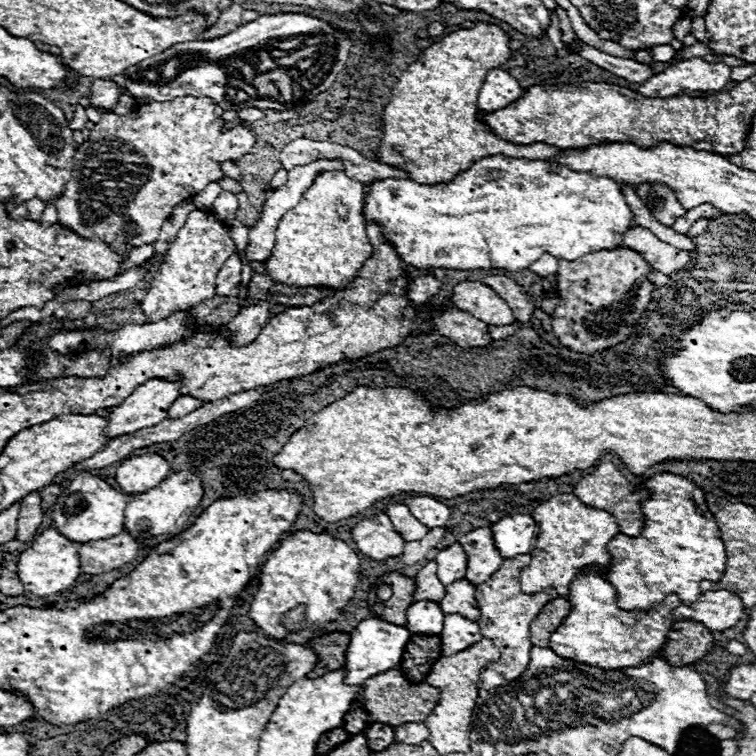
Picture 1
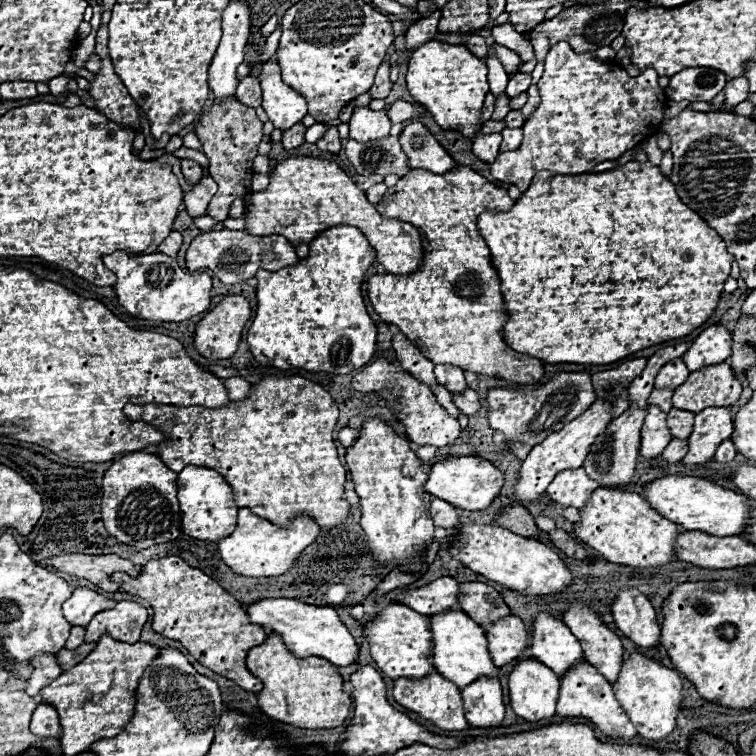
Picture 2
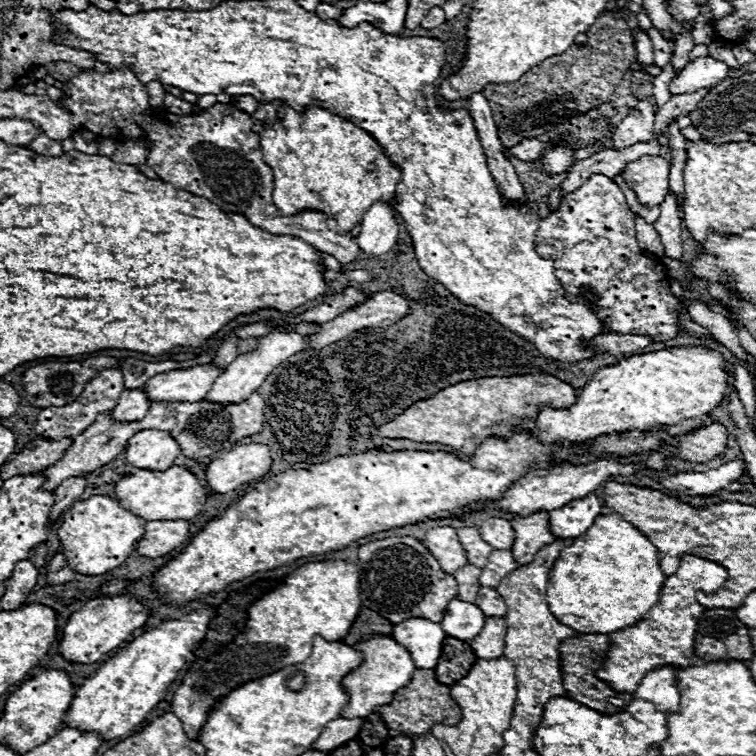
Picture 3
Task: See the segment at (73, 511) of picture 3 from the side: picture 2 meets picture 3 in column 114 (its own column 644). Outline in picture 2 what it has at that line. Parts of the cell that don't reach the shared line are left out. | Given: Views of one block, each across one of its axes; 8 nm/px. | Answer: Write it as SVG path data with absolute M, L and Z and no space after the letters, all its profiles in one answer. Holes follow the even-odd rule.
M596 488L586 508L580 510L580 520L574 522L574 536L598 550L608 562L626 564L634 568L658 568L672 562L674 540L680 526L664 520L650 504L636 492L622 492L618 488Z

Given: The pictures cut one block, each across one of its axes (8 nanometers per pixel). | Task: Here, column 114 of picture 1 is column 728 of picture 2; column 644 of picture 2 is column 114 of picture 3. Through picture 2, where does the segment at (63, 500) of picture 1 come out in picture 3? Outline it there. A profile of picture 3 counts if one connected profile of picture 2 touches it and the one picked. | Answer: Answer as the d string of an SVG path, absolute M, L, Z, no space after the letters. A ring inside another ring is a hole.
M172 466L164 472L136 470L134 474L124 476L114 486L114 498L120 502L122 508L130 510L132 514L148 522L150 520L190 520L202 510L206 502L206 490L198 482L196 474L192 474L188 468Z

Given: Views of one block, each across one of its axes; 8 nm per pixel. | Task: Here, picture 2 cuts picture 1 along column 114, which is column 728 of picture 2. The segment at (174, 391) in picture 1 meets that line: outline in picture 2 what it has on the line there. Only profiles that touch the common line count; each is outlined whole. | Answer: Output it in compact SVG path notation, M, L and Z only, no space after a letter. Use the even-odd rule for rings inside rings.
M704 408L696 414L694 430L690 434L690 450L682 458L684 464L708 462L722 440L732 434L730 408Z

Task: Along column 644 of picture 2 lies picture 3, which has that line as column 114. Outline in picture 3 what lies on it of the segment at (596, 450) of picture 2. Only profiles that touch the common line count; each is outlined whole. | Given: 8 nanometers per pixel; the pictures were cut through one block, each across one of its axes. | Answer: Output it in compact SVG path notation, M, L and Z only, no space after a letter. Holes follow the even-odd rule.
M124 388L120 392L120 400L116 404L116 408L112 410L112 416L116 420L124 420L124 422L132 422L132 420L142 420L148 414L150 408L150 400L148 394L144 392L144 388Z

